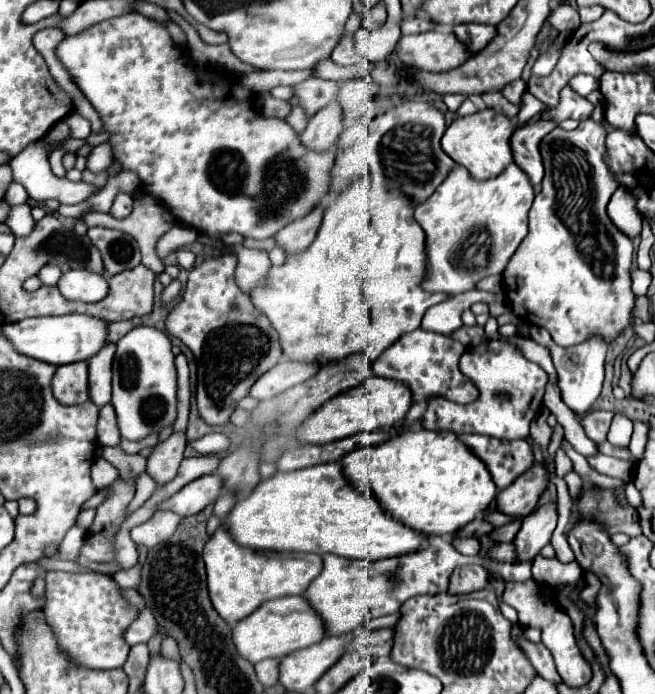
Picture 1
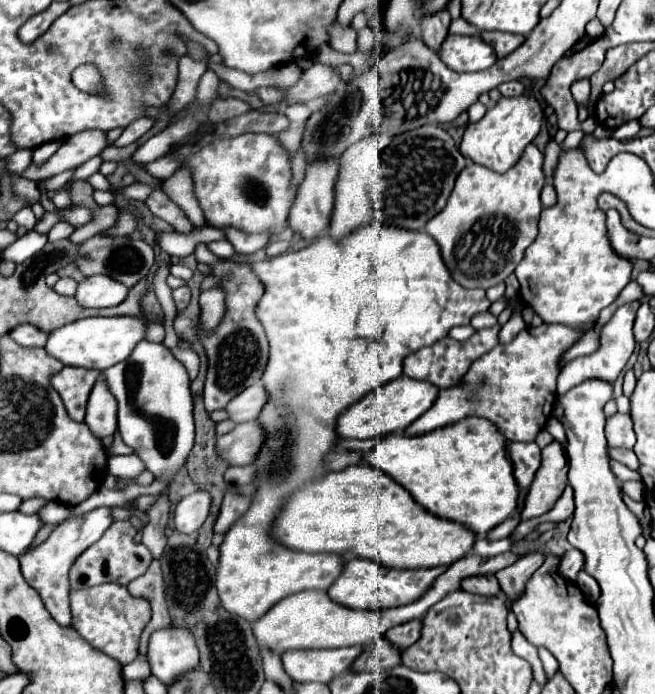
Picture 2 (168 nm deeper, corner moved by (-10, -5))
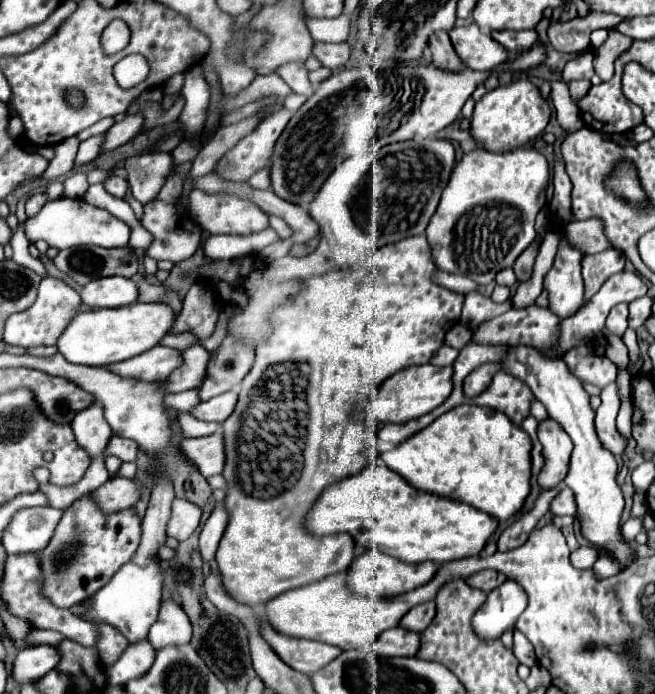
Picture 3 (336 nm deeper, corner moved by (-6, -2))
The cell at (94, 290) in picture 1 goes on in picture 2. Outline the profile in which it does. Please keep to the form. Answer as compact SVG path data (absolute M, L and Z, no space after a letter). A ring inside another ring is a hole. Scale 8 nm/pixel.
M91 276L79 282L75 300L83 308L107 308L117 306L127 298L129 288L111 280L109 276Z

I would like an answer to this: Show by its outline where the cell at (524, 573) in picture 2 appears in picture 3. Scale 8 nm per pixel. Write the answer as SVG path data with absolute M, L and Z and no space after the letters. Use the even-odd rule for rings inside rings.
M511 579L487 595L487 601L471 619L471 627L483 641L495 641L513 629L527 607L525 591Z

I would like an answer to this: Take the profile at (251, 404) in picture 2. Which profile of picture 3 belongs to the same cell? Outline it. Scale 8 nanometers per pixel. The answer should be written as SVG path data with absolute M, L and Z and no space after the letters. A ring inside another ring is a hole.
M227 391L223 395L209 399L209 401L201 401L197 407L191 409L191 415L197 417L199 421L223 423L231 415L231 411L235 409L235 403L237 403L237 393Z

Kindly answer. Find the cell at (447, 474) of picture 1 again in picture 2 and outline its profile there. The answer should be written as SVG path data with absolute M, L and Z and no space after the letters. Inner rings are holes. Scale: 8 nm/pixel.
M465 418L421 436L389 436L365 456L365 462L397 480L427 512L455 520L479 536L487 534L517 508L517 484L507 458L505 438L485 418Z

